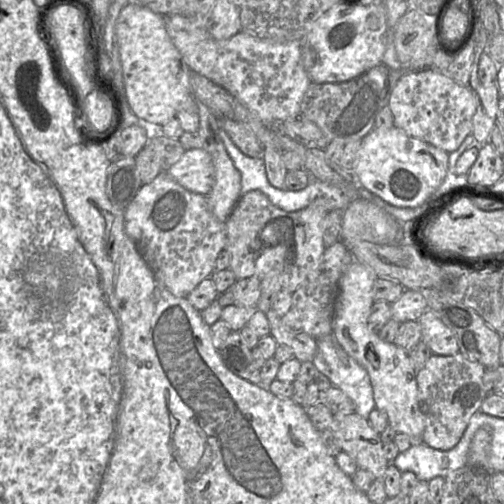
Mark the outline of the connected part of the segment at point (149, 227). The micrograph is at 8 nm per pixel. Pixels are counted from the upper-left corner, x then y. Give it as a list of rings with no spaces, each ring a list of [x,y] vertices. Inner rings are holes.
[[[167,171],[159,174],[151,183],[142,185],[133,201],[125,209],[124,221],[127,234],[155,277],[178,297],[187,297],[201,281],[212,276],[215,272],[216,260],[227,246],[225,222],[221,222],[213,215],[207,196],[185,189],[174,181]]]

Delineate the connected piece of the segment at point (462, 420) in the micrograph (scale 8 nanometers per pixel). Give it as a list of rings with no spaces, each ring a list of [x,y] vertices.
[[[461,353],[450,356],[433,354],[416,373],[419,406],[426,423],[422,443],[439,450],[450,450],[458,444],[470,418],[481,409],[487,396],[483,384],[486,369]]]

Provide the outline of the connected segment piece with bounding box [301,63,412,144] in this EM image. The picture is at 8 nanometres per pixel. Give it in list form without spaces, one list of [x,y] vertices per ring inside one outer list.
[[[381,63],[347,82],[312,82],[303,97],[301,113],[320,128],[328,143],[340,141],[346,144],[362,140],[375,128],[376,117],[383,107],[388,105],[390,92],[397,81],[411,71],[407,68],[394,70]]]

